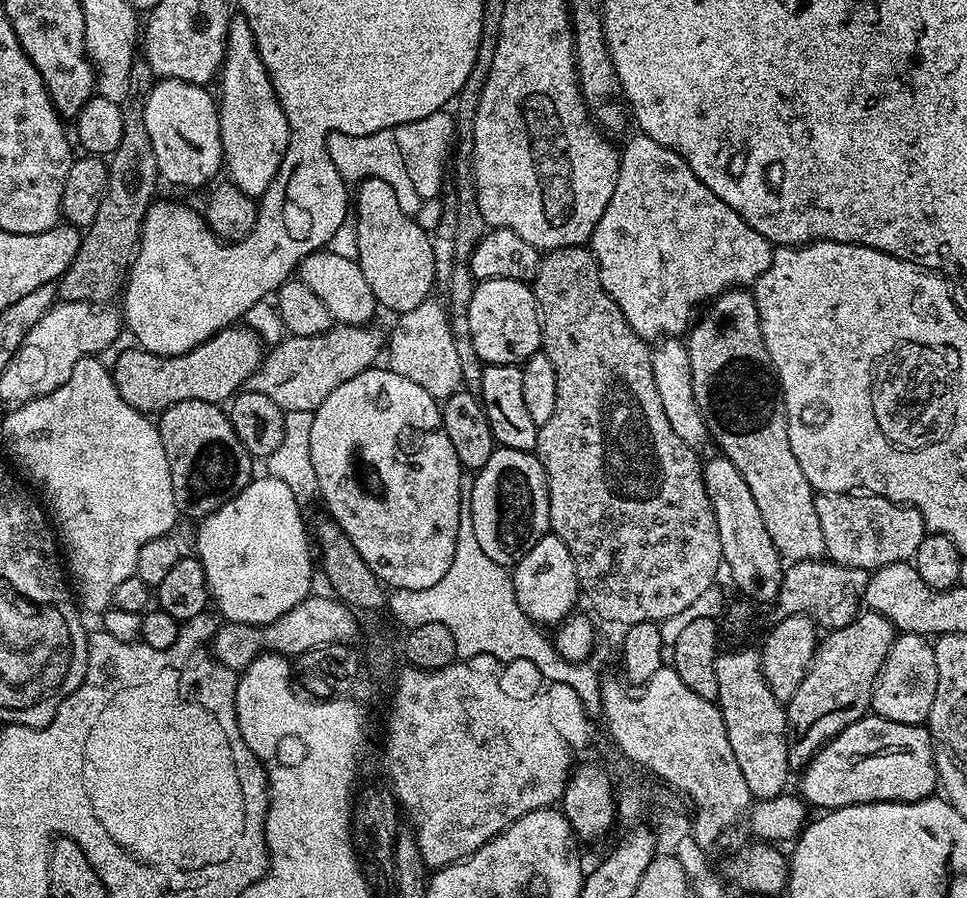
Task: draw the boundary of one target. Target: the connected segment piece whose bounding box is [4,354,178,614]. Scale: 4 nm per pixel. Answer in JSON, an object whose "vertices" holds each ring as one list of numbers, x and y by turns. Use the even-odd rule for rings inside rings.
{"vertices":[[92,354,80,357,70,378,58,390,13,407,9,412,12,413,4,420,4,440,13,458,40,487,39,495,48,496,47,507,66,553,66,568,74,581,79,607,85,613,103,614,113,607,114,590,136,574,138,550,150,538,169,535,178,521,170,462,166,462,160,429,118,394,111,371]]}

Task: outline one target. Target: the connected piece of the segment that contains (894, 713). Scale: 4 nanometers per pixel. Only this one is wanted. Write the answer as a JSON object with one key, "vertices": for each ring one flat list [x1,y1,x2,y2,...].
{"vertices":[[905,632,897,635,896,641,886,654,872,691,871,711,890,722,923,725,934,706,934,694,937,690,938,666,935,647,927,636]]}

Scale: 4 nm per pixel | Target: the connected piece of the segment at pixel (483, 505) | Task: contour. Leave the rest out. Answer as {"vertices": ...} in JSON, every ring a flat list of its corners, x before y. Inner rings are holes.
{"vertices":[[497,447,486,466,475,473,472,480,472,525,478,546,494,562,515,566,549,531,548,483,540,459,532,452]]}

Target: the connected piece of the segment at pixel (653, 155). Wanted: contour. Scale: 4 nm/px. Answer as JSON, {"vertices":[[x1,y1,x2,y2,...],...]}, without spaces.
{"vertices":[[636,134,636,137,625,148,622,148,620,152,618,182,614,186,614,194,610,198,602,218,598,218,598,226,594,226,590,241,590,251,598,262,598,270,600,271,602,286,606,290,606,294,616,303,618,310,622,310,626,322,630,322,632,329,644,341,656,342,661,338,683,337,689,331,690,325,697,315,696,304,701,303,700,305,703,305,705,302,711,302,716,297,723,295,724,292,731,292,739,289,741,286,755,285,757,278,770,266,774,248,773,245,768,243,766,237,758,234,758,230,754,230,734,209,726,206,726,202,722,202,722,198,718,198,718,194,714,194,708,189,694,174,694,170,690,170,690,166,677,152,662,146,658,142,654,142,654,138]]}

